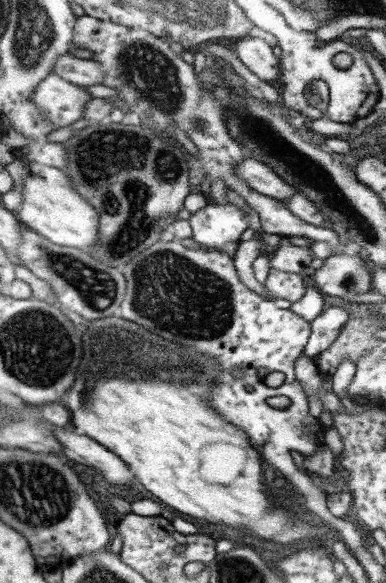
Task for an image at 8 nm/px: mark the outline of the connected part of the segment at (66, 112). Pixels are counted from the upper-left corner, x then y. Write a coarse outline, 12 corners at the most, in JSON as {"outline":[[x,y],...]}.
{"outline":[[55,73],[32,101],[54,129],[81,119],[92,99]]}

